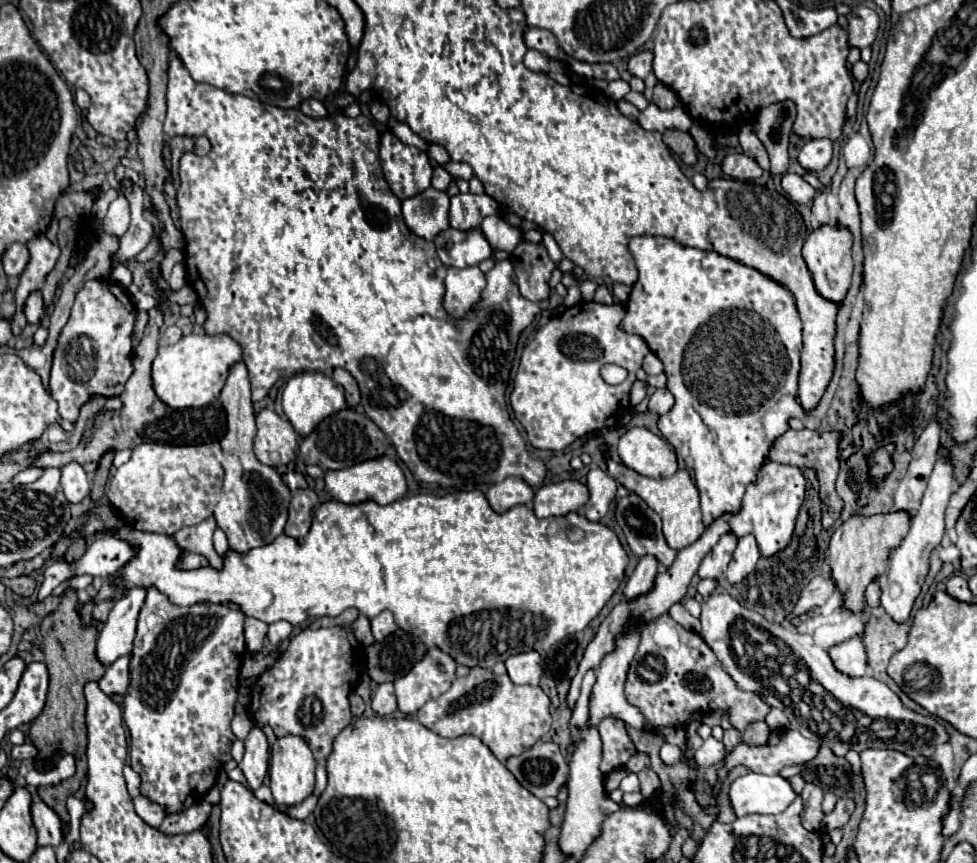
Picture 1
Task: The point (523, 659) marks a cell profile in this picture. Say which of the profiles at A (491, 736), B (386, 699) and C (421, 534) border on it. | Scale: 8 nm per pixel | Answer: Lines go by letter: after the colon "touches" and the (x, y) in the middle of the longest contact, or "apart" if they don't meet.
A: touches (519, 684)
B: apart
C: touches (522, 652)

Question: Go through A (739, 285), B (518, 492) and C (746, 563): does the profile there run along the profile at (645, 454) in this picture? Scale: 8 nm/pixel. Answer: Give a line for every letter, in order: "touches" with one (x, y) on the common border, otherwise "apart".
A: touches (671, 445)
B: apart
C: apart

